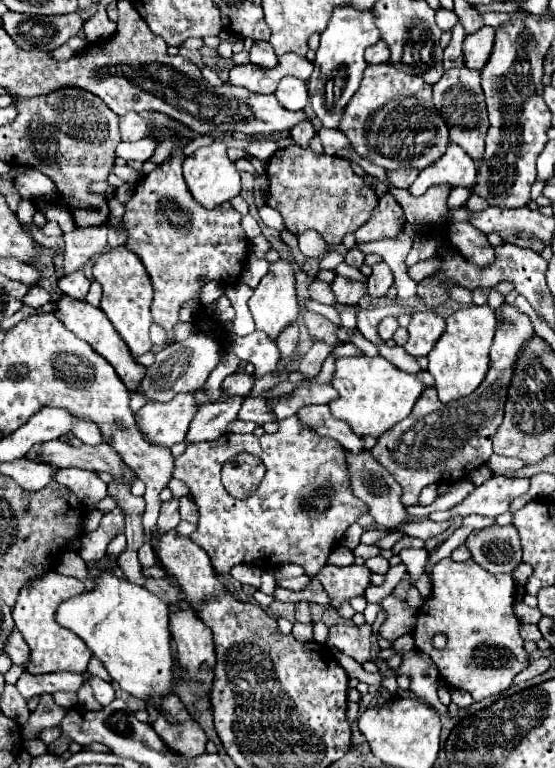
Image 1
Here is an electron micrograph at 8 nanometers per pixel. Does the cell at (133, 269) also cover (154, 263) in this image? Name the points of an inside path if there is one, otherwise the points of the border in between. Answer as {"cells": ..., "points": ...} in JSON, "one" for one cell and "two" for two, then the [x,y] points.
{"cells":"two","points":[[125,246],[132,253],[135,253],[136,257],[140,258],[148,277],[151,279],[154,296],[150,305],[150,311],[154,323]]}

